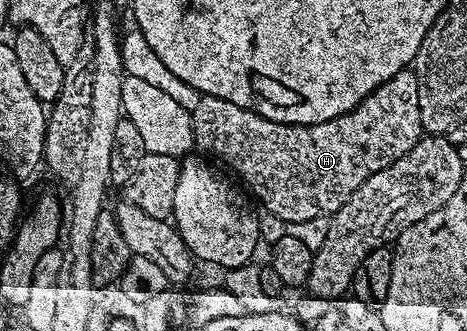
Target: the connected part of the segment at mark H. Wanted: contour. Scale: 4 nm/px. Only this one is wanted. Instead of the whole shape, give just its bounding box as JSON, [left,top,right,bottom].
[220,70,421,223]

